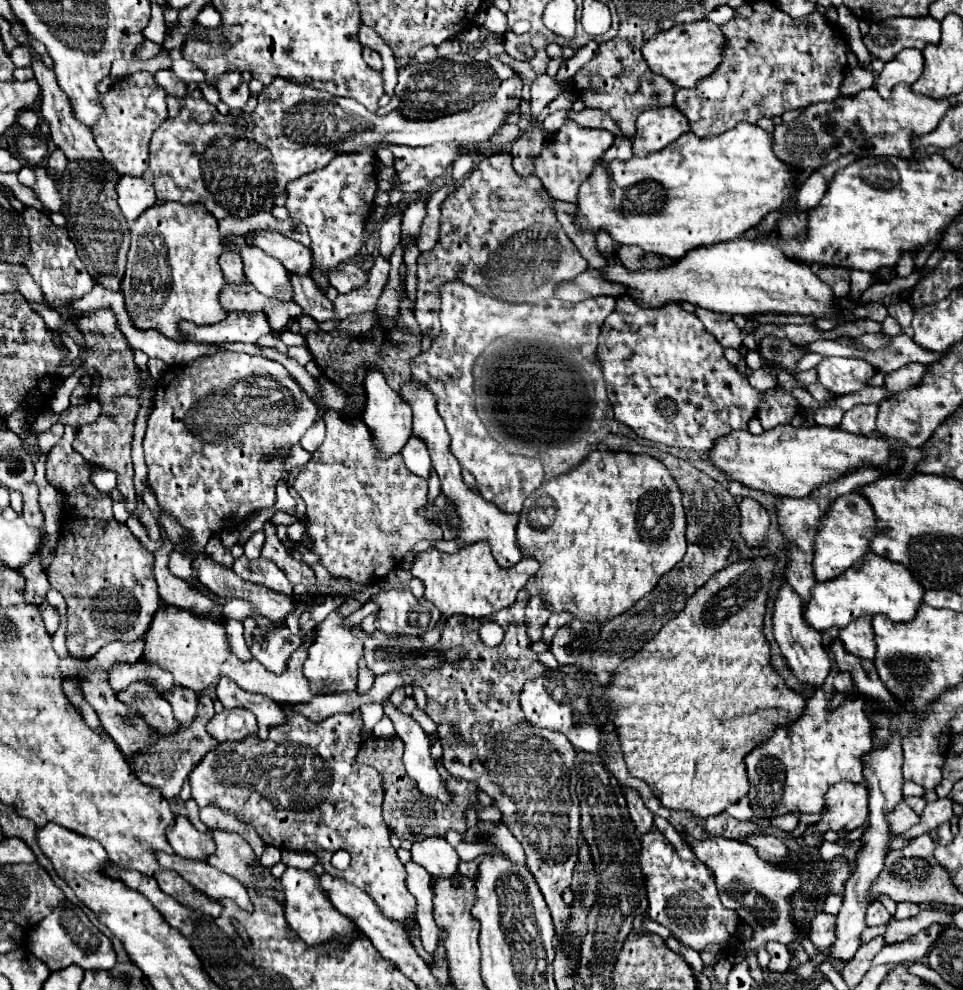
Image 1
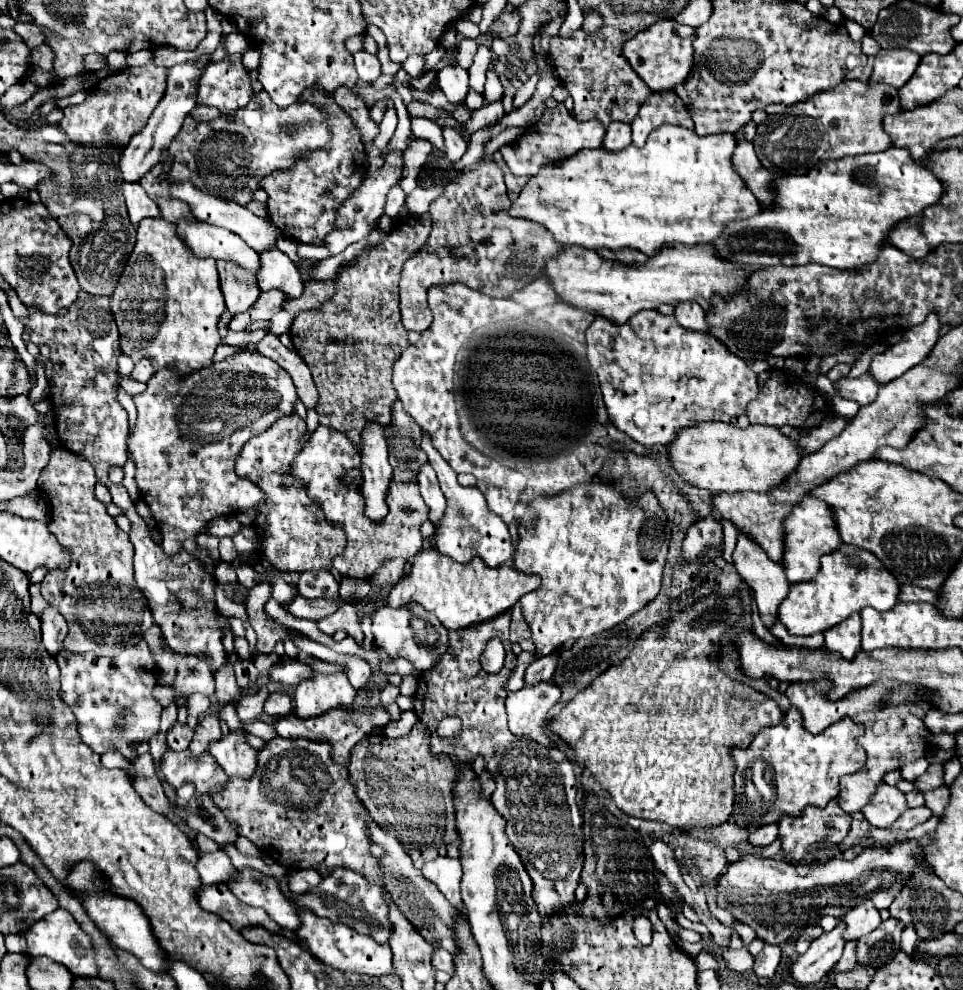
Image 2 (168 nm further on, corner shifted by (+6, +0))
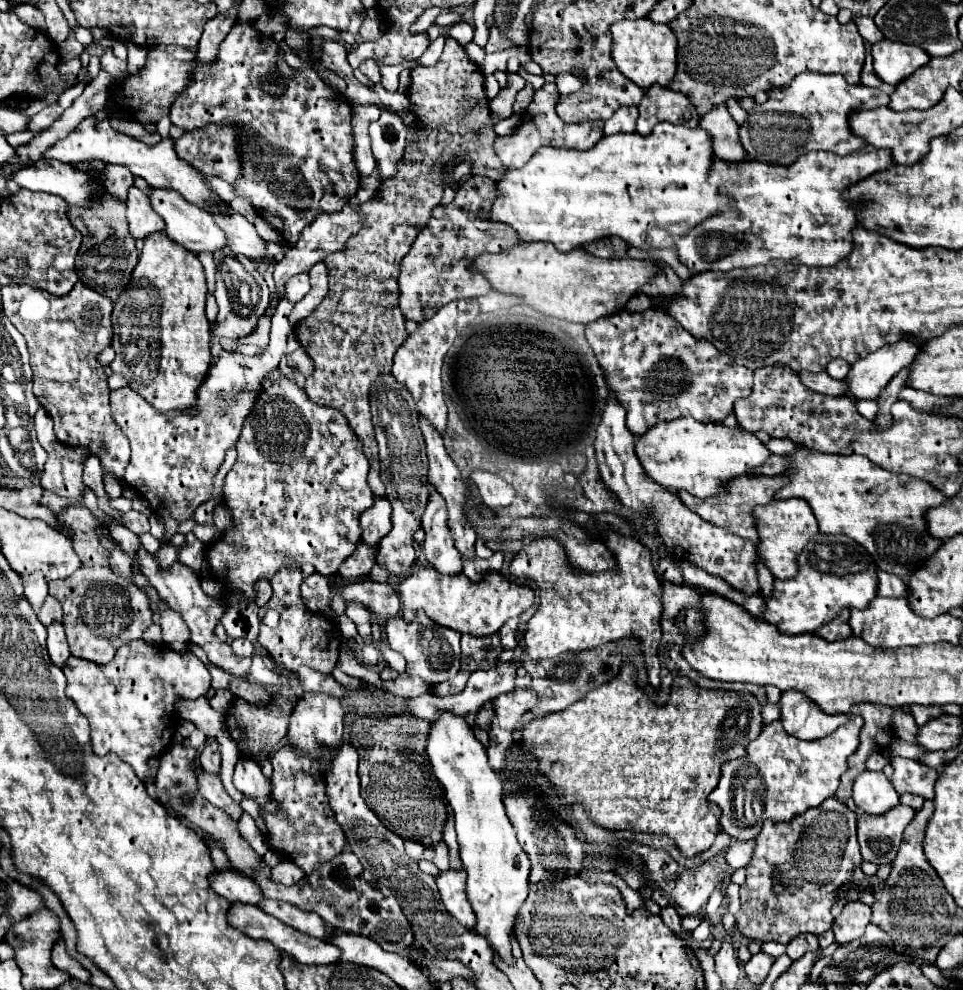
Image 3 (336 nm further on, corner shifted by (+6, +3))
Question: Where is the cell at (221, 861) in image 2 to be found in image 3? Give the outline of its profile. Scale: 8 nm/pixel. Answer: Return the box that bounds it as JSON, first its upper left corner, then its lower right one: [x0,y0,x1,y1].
[210,871,264,905]

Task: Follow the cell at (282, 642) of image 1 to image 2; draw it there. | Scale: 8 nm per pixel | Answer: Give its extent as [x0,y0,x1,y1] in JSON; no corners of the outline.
[268,654,312,686]

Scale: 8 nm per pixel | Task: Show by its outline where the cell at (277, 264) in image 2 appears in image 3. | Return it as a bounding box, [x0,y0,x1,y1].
[210,209,264,261]

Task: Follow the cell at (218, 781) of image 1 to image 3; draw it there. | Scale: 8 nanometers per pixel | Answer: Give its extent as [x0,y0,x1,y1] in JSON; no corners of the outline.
[262,745,348,875]

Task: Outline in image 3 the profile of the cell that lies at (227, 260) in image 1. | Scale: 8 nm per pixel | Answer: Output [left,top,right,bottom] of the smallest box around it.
[210,249,268,339]

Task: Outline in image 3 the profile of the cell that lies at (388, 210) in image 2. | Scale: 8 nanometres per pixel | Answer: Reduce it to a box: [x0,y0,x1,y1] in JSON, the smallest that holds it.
[370,111,408,179]

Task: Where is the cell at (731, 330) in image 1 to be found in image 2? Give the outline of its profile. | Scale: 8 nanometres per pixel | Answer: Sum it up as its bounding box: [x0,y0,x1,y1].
[674,302,708,332]

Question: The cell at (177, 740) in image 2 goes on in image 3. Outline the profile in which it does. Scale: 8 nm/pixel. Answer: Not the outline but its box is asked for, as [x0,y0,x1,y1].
[184,731,208,749]

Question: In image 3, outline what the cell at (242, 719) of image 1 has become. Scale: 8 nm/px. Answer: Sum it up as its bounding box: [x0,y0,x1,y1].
[234,759,278,813]

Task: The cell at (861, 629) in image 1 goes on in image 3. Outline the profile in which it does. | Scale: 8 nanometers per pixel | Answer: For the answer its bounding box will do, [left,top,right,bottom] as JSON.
[816,609,852,641]

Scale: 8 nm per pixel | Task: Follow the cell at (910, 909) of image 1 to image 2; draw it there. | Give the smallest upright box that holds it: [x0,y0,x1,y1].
[900,925,917,958]

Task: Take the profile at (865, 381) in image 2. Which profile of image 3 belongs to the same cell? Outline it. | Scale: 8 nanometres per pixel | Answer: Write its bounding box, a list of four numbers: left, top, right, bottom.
[800,371,846,397]

